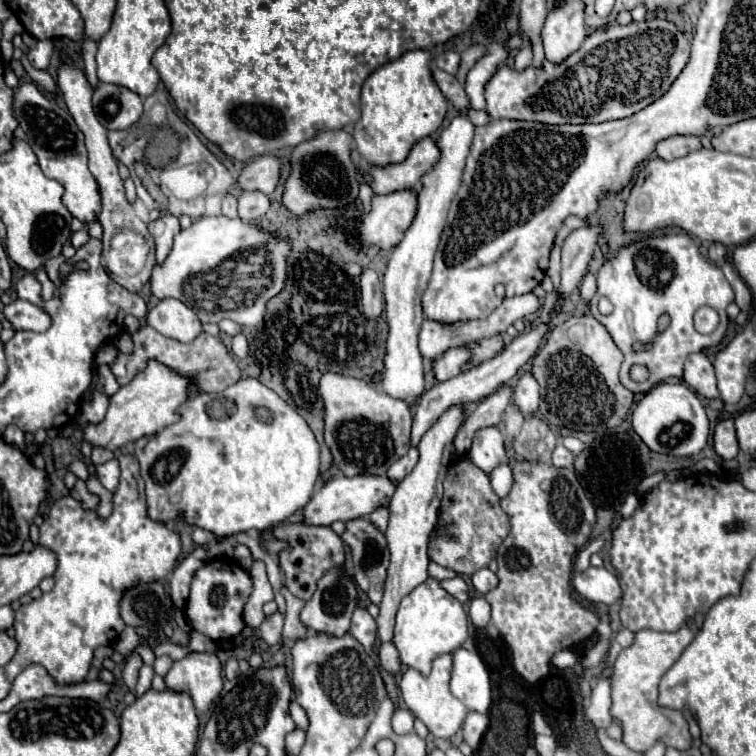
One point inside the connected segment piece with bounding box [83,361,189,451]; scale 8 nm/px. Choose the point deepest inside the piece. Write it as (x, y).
(148, 404)

